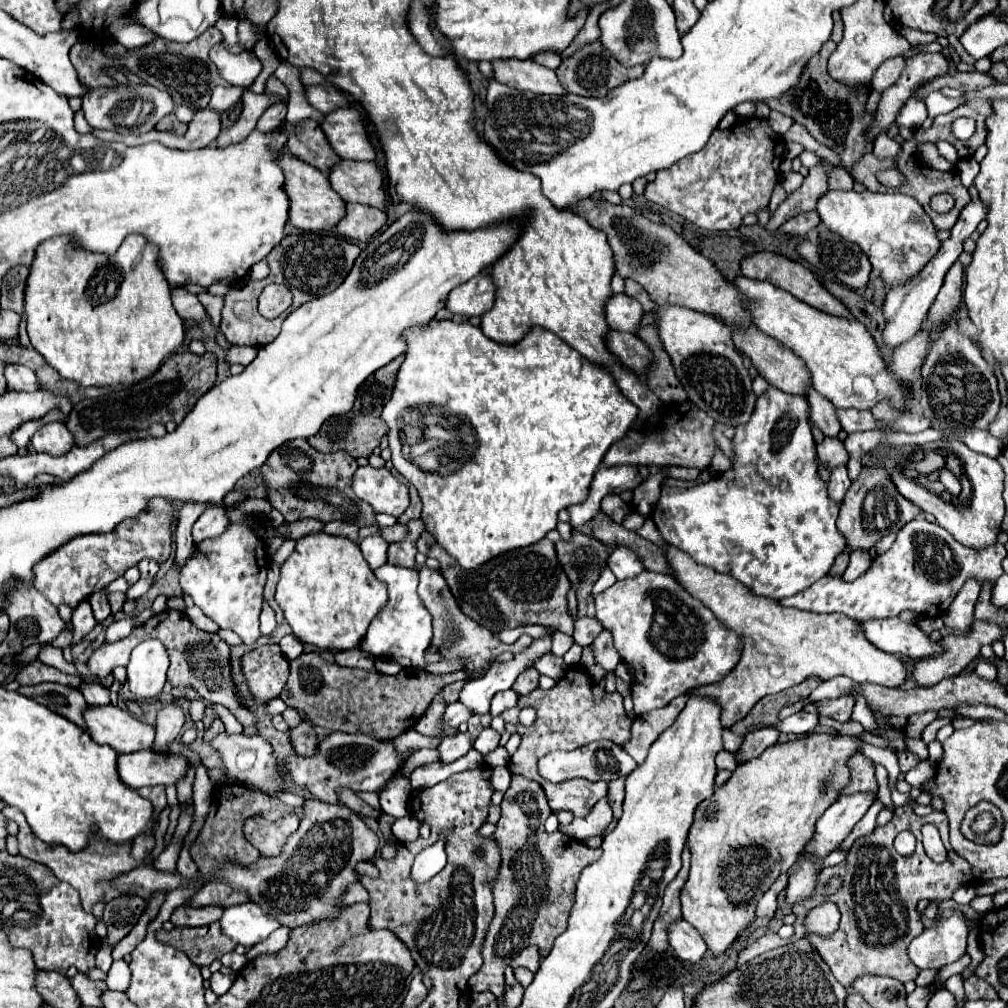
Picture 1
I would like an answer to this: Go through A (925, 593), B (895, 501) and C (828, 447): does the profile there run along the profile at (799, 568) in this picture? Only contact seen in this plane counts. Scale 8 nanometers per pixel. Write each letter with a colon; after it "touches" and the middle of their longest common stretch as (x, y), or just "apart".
A: touches (804, 588)
B: touches (838, 528)
C: touches (815, 455)

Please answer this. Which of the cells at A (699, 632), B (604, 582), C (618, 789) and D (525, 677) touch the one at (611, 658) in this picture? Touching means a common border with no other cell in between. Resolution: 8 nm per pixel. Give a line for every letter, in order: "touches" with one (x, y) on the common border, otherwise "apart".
A: touches (613, 643)
B: apart
C: apart
D: apart

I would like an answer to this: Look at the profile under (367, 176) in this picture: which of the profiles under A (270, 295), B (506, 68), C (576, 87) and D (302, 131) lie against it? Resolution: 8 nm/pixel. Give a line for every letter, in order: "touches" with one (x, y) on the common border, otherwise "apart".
A: apart
B: apart
C: apart
D: touches (333, 166)

